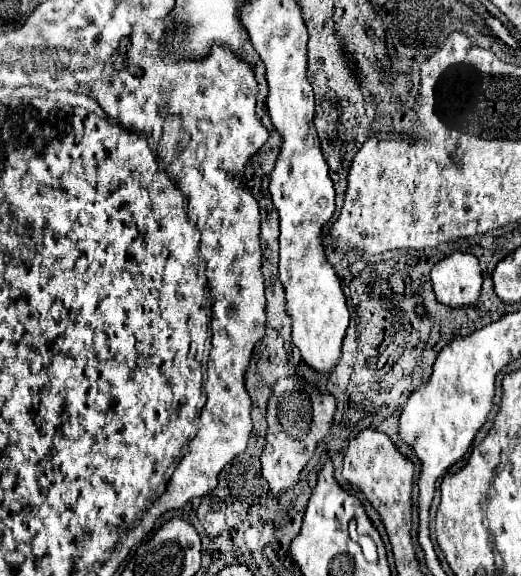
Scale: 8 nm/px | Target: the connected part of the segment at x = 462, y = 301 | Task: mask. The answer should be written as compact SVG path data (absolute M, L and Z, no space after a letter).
M454 252L432 268L430 280L444 306L472 306L480 296L482 270L476 256Z

